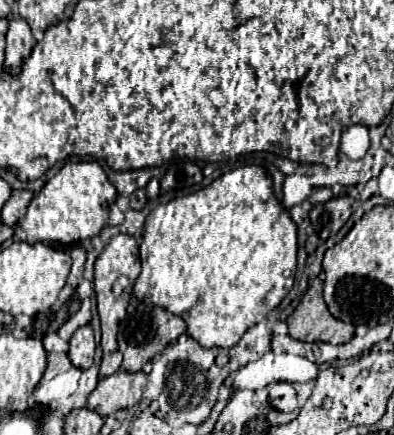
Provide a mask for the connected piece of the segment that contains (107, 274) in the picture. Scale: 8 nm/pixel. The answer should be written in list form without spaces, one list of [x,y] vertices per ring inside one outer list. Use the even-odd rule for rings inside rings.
[[[117,234],[111,238],[107,248],[101,252],[101,256],[95,262],[95,294],[97,294],[97,306],[99,306],[99,319],[101,324],[100,346],[103,350],[103,360],[99,368],[99,376],[111,376],[121,368],[123,356],[113,356],[117,352],[117,332],[119,322],[127,314],[127,304],[133,292],[133,284],[141,272],[139,262],[139,242],[133,236]]]

